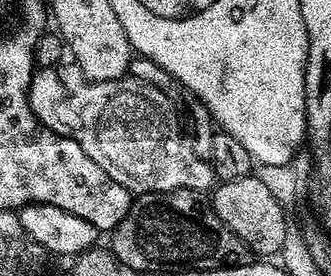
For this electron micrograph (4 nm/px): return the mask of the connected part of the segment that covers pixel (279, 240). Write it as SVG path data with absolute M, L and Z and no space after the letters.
M254 174L222 181L210 193L209 207L221 222L225 222L225 226L229 226L229 230L233 230L233 234L237 234L237 238L241 238L241 242L245 242L245 246L251 248L256 257L271 258L281 250L289 227L283 213L286 212L284 205L273 198L273 193Z

